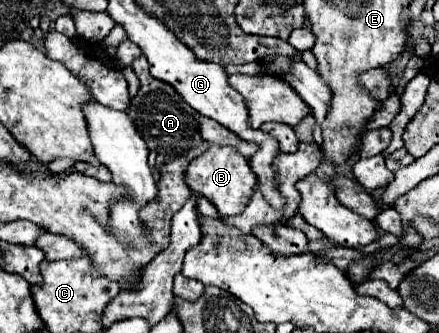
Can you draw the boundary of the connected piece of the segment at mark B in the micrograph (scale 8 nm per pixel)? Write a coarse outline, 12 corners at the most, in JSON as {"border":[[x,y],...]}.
{"border":[[211,145],[187,167],[191,191],[221,217],[247,207],[257,175],[243,155]]}

